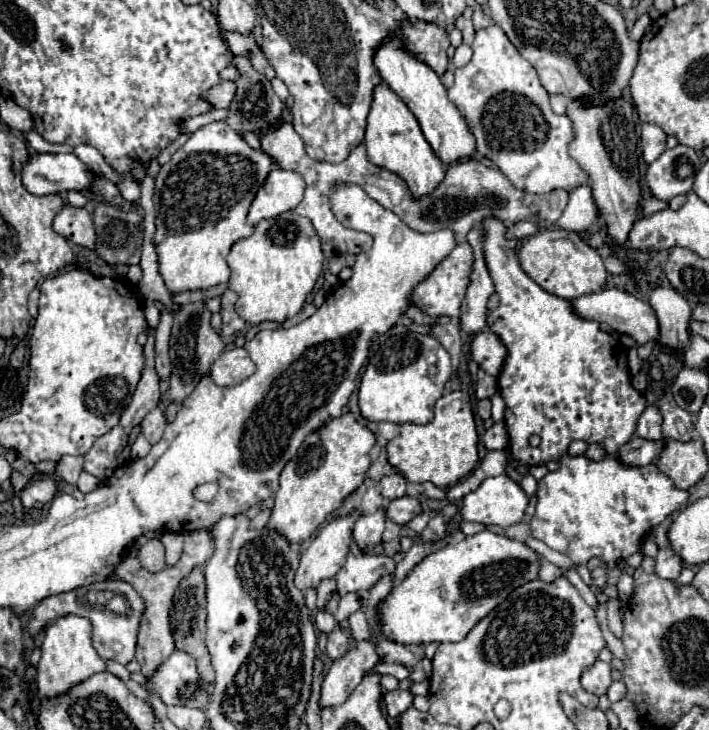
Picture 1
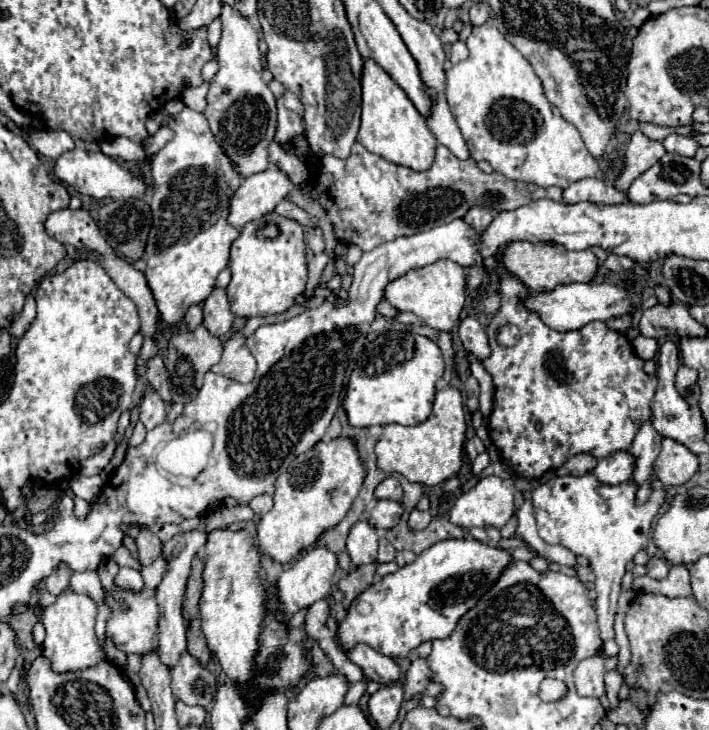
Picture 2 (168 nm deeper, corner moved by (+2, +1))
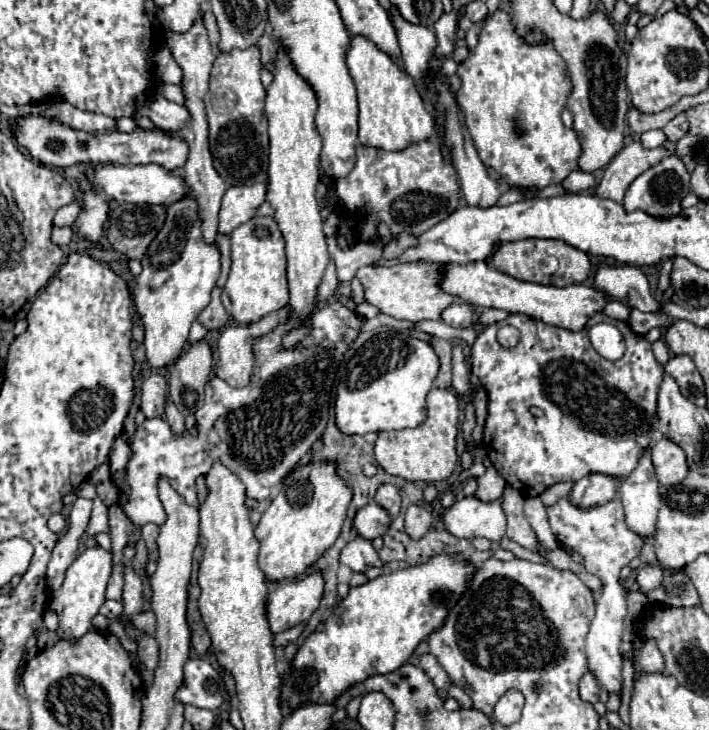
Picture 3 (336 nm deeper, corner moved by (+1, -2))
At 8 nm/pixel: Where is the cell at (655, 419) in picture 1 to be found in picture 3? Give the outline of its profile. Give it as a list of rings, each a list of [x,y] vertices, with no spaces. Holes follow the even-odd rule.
[[[649,446],[641,450],[637,468],[621,482],[619,488],[627,526],[641,536],[655,534],[655,522],[661,504],[661,496],[657,490],[659,482],[653,472],[653,462],[649,452],[651,452]]]

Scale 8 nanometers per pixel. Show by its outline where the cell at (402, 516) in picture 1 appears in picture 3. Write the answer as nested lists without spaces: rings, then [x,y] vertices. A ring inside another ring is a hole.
[[[375,502],[363,506],[353,520],[353,528],[367,540],[383,536],[389,530],[389,524],[391,524],[391,516],[385,512],[385,508],[381,508]]]

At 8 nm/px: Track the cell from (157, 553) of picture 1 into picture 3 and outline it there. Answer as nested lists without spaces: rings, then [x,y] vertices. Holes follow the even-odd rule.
[[[145,524],[141,526],[141,536],[147,544],[149,550],[149,560],[157,560],[157,536],[159,536],[159,526],[157,524]]]

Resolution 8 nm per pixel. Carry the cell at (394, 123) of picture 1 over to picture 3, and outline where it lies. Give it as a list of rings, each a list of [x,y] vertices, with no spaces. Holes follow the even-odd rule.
[[[361,36],[351,38],[351,48],[347,50],[347,66],[357,86],[359,142],[363,146],[399,152],[401,148],[429,140],[435,134],[435,118],[427,110],[413,78],[403,72],[403,68],[391,56],[381,52],[373,42]]]

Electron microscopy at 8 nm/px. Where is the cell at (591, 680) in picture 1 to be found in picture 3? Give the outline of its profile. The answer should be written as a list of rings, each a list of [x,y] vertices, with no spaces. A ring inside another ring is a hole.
[[[587,672],[581,682],[579,682],[579,694],[585,702],[591,702],[595,704],[599,700],[599,690],[601,686],[597,684],[597,676],[593,676],[593,672]]]

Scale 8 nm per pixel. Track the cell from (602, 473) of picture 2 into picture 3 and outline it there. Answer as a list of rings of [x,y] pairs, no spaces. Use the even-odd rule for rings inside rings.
[[[589,474],[575,482],[569,498],[575,506],[595,506],[595,504],[605,504],[617,496],[619,482],[613,476],[607,474]]]

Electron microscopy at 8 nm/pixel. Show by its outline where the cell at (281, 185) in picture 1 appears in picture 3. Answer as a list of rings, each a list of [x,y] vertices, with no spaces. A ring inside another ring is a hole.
[[[267,182],[251,186],[231,186],[221,202],[219,232],[231,234],[239,224],[249,222],[267,200]]]

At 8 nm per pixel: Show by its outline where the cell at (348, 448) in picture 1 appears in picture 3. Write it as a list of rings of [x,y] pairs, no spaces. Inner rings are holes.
[[[319,460],[297,466],[283,482],[281,492],[261,516],[255,538],[261,544],[259,568],[267,580],[285,580],[303,574],[337,540],[353,498],[347,482],[337,474],[337,462]]]

